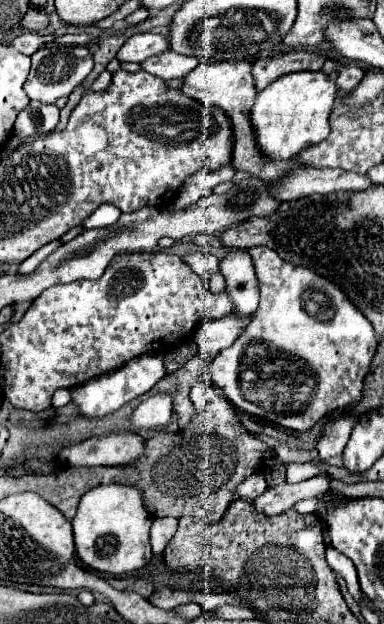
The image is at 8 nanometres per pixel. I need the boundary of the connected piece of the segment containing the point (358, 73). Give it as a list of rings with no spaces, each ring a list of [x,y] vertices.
[[[326,60],[321,71],[326,74],[337,72],[336,84],[342,92],[352,92],[366,74],[366,70],[360,64],[354,64],[354,62],[339,64],[332,60]]]

